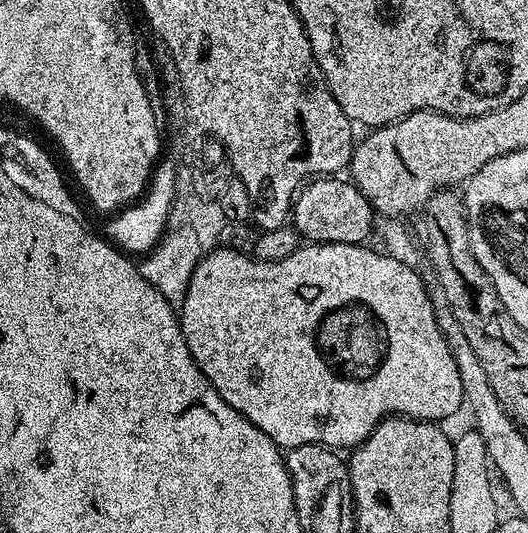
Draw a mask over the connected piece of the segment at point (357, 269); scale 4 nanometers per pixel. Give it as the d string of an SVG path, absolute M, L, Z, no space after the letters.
M319 242L316 244L302 244L298 246L296 252L291 256L287 256L283 260L275 260L274 262L261 262L256 256L242 254L232 248L214 248L199 260L199 264L195 268L195 272L191 272L191 280L187 284L187 292L179 303L179 321L181 331L187 340L187 348L191 348L191 356L195 360L195 364L199 364L199 368L203 372L203 376L207 376L207 380L215 388L215 392L219 392L219 396L223 396L223 400L227 400L227 404L231 404L231 408L235 408L235 412L239 412L247 420L251 420L251 424L255 424L255 428L259 428L259 432L263 432L277 446L282 448L292 448L302 446L303 444L315 444L316 446L328 446L330 448L342 448L341 446L349 446L348 448L356 448L367 440L367 436L371 436L374 430L384 418L400 416L402 418L417 418L420 422L432 422L441 424L445 418L454 416L458 413L457 409L462 409L465 402L465 393L463 392L463 380L461 373L457 367L455 356L451 352L451 348L447 344L447 340L443 336L443 332L437 323L437 313L433 310L433 302L429 298L426 279L421 279L419 275L413 271L414 267L408 262L400 262L386 254L380 254L378 250L374 250L368 244L331 244L330 242Z

